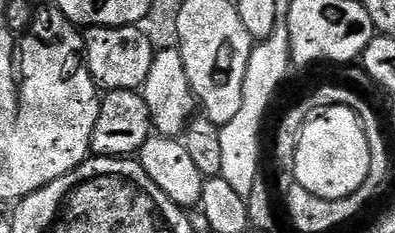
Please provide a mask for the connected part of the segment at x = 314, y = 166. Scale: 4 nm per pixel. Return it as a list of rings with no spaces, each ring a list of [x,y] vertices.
[[[342,104],[326,107],[317,117],[306,119],[304,128],[300,129],[295,150],[295,166],[293,167],[294,181],[303,186],[303,190],[311,190],[324,200],[338,200],[347,198],[363,186],[367,174],[371,170],[371,150],[367,142],[367,134],[363,130],[363,122],[357,116],[356,110]]]

